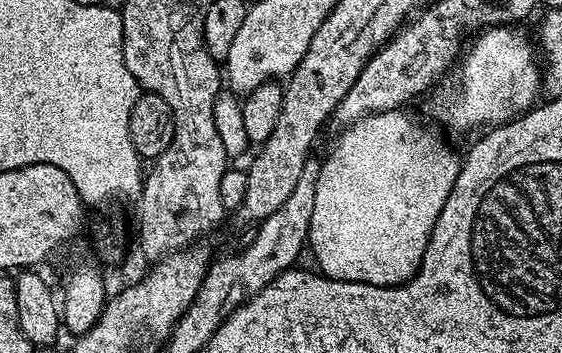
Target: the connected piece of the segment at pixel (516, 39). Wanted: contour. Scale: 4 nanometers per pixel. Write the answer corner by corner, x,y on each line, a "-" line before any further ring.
509,24
490,26
480,31
468,43
455,69
436,87
437,95
433,98
433,114
443,125
450,126
453,130
473,130
476,126
492,128
511,118
516,118
518,114
524,114
538,101
537,93
540,95
542,90
543,66
539,61
539,54
534,43
533,46
529,43
528,36
521,31
521,28
514,28

